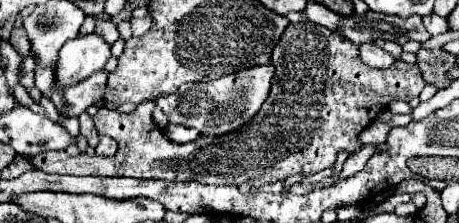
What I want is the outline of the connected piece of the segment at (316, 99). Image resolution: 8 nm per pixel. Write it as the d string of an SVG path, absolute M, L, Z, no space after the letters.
M291 23L279 43L273 49L271 65L275 67L275 77L271 83L271 93L267 101L261 105L259 113L245 123L243 127L217 135L217 137L197 137L191 143L175 143L171 141L153 121L151 111L155 109L153 101L145 101L137 105L133 113L119 113L111 109L99 109L94 115L94 125L100 135L115 139L118 150L113 157L89 157L81 153L77 157L67 155L65 151L47 151L39 155L25 155L35 169L45 173L59 175L93 175L93 177L135 177L135 179L163 179L173 183L207 183L207 185L235 185L249 183L253 187L263 187L267 183L285 181L291 175L315 175L323 169L329 169L337 161L339 151L355 153L363 147L359 141L359 133L371 125L379 113L383 113L393 99L411 101L419 97L425 87L425 81L419 73L417 65L409 65L401 59L387 69L373 69L359 59L359 45L347 41L339 33L331 33L327 27L315 23Z

